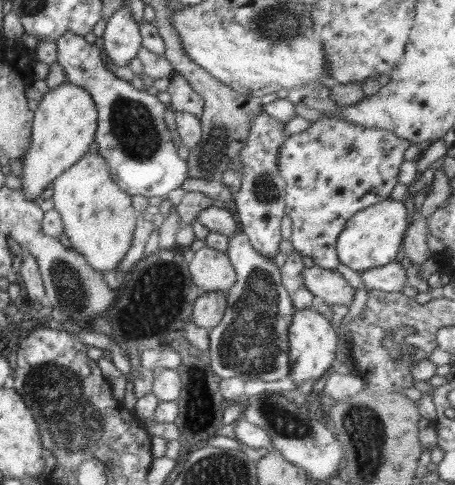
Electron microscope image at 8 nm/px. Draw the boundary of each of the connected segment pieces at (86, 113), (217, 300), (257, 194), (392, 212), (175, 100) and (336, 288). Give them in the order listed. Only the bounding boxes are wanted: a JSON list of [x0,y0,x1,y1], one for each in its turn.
[[22,82,98,202],[191,292,228,332],[234,111,290,258],[335,198,408,273],[167,72,204,118],[302,265,357,307]]

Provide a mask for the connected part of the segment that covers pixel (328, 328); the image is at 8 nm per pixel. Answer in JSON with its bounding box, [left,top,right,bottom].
[287,308,338,389]

